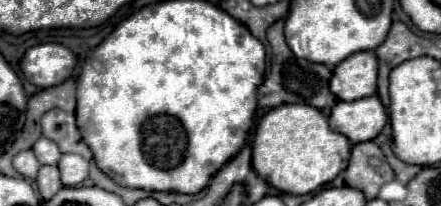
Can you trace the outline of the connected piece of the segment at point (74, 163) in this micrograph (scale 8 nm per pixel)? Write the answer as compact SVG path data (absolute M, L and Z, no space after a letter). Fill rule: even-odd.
M62 154L58 170L64 186L78 186L88 176L88 162L78 154Z

